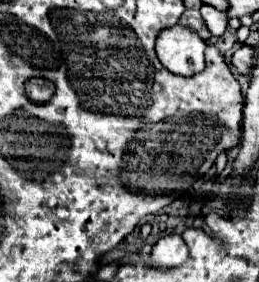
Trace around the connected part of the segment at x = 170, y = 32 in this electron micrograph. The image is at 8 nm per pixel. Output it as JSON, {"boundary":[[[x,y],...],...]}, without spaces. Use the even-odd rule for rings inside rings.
{"boundary":[[[182,25],[160,31],[156,39],[160,63],[176,75],[196,75],[204,69],[204,41],[192,29]]]}

